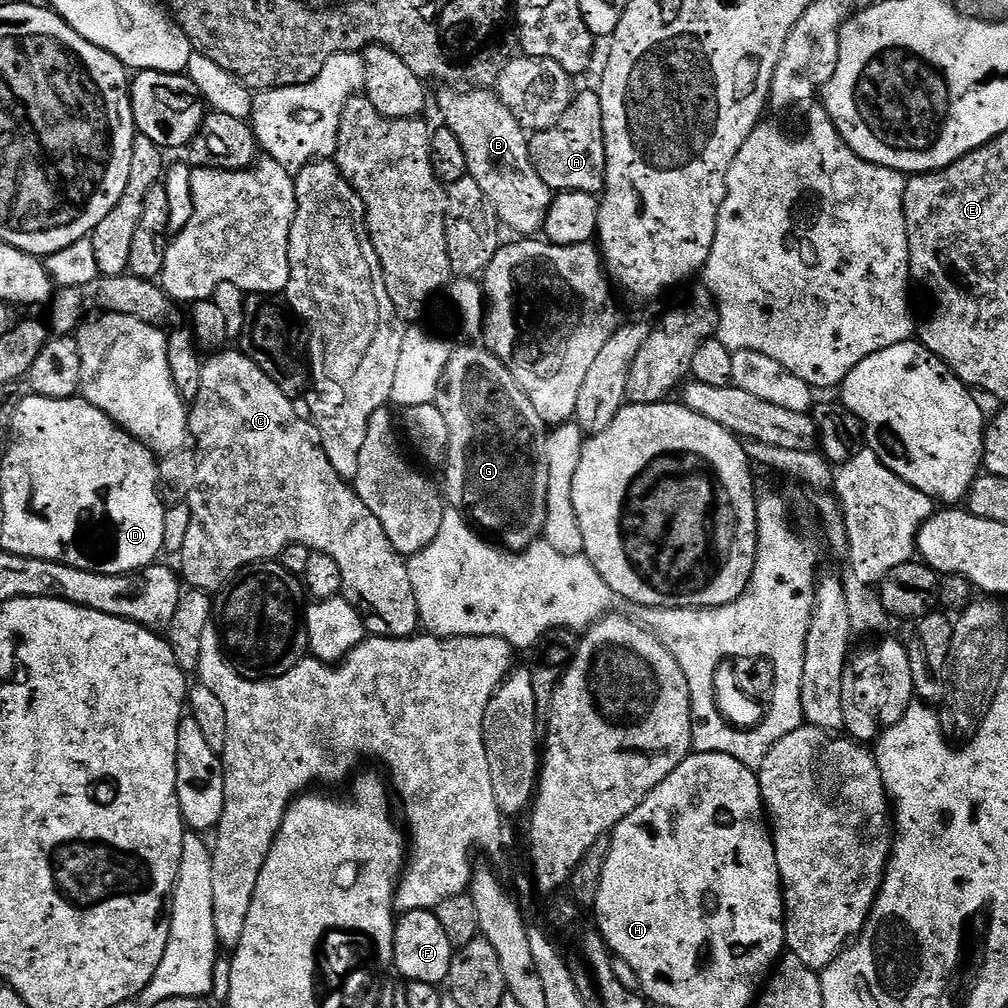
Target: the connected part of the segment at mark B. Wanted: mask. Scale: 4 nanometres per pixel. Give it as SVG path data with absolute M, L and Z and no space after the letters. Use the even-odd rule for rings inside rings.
M444 90L440 96L440 112L444 115L443 127L448 128L458 138L466 154L468 175L482 186L486 198L494 206L501 225L520 238L532 238L543 229L546 216L552 206L553 191L537 174L532 164L528 142L529 133L524 131L506 110L495 91L460 92L464 90Z

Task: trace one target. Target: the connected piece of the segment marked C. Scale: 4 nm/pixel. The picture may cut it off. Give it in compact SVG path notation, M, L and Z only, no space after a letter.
M230 351L217 352L204 360L198 398L191 401L190 404L188 430L198 449L200 465L198 466L198 482L194 486L194 490L190 490L190 494L186 497L192 517L190 518L190 530L186 534L186 542L182 542L182 550L178 554L183 583L189 589L197 592L216 594L220 587L223 589L225 586L231 585L232 581L241 575L242 570L249 564L275 561L284 553L286 546L301 544L312 549L313 552L330 554L330 558L334 558L334 562L338 562L338 570L342 570L342 582L344 583L342 595L355 608L360 609L364 618L365 633L373 636L389 636L391 640L406 640L410 636L417 635L418 629L421 627L420 611L418 602L414 598L414 586L410 582L407 559L401 556L398 550L394 550L390 538L386 538L386 530L382 530L382 522L378 522L378 518L374 518L374 514L370 514L366 502L362 502L362 498L358 498L355 487L349 481L343 480L338 474L338 470L334 470L334 466L330 464L330 458L326 458L326 450L322 446L322 438L315 423L311 419L298 416L293 404L293 397L282 394L282 390L278 390L278 386L265 374L262 366L255 364L244 351Z

